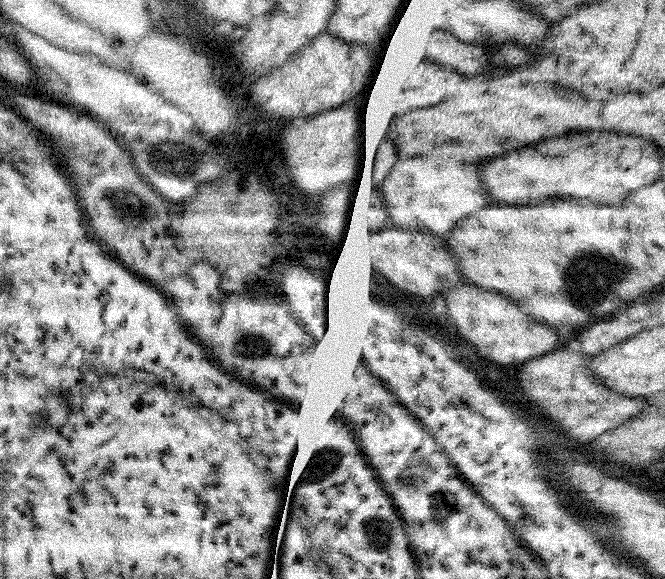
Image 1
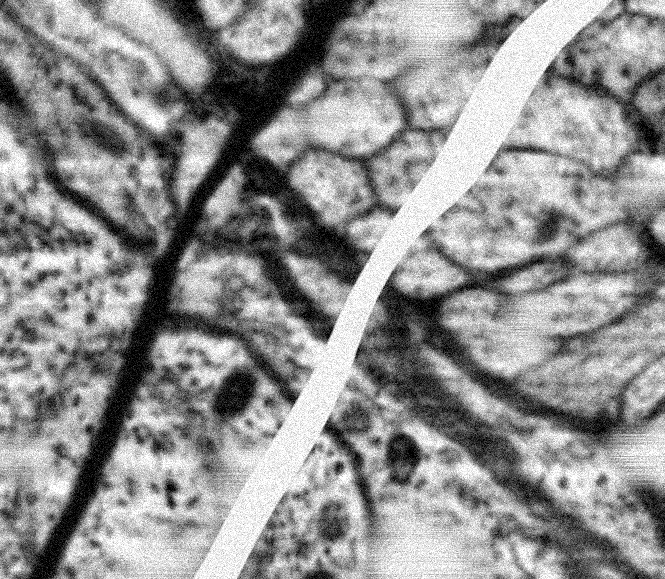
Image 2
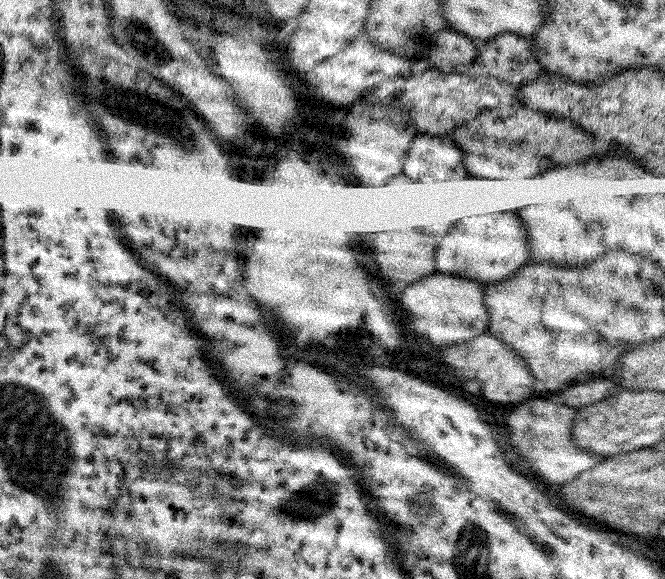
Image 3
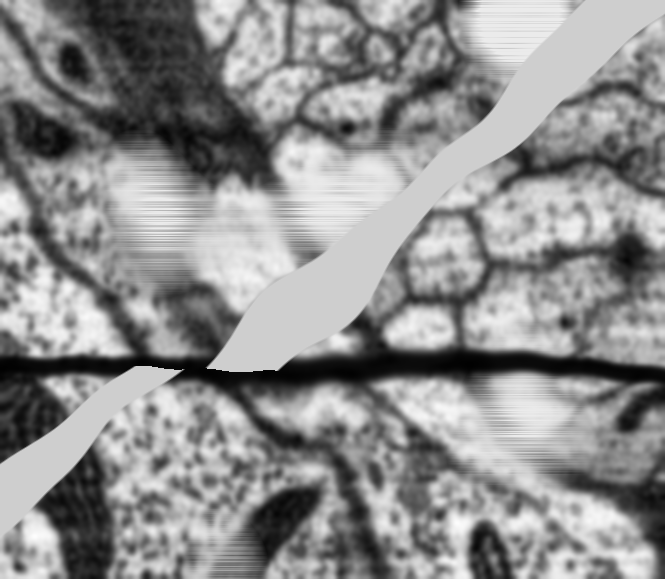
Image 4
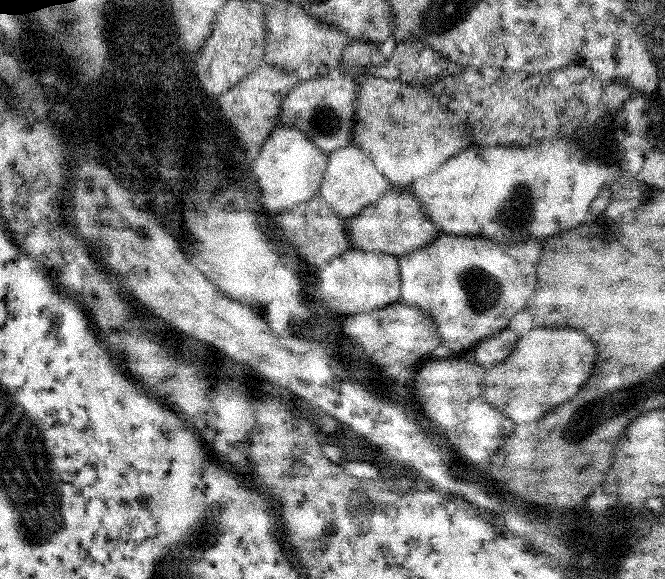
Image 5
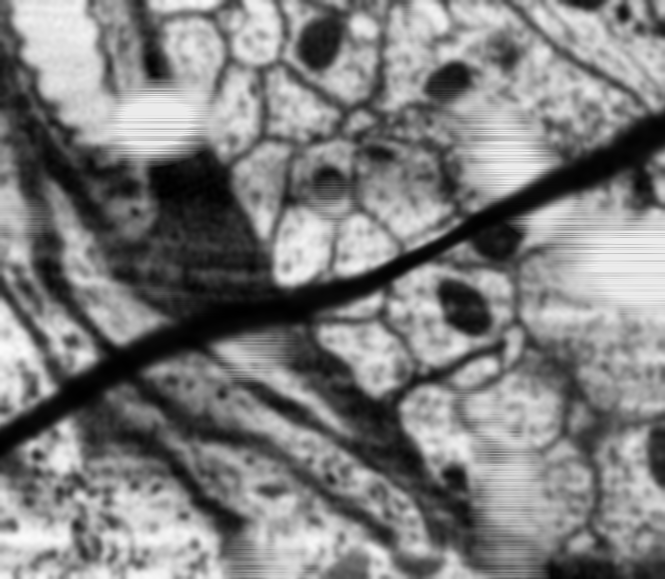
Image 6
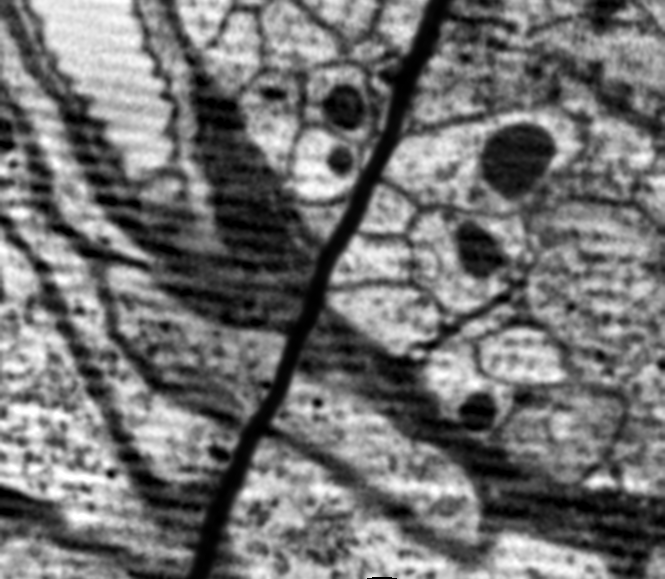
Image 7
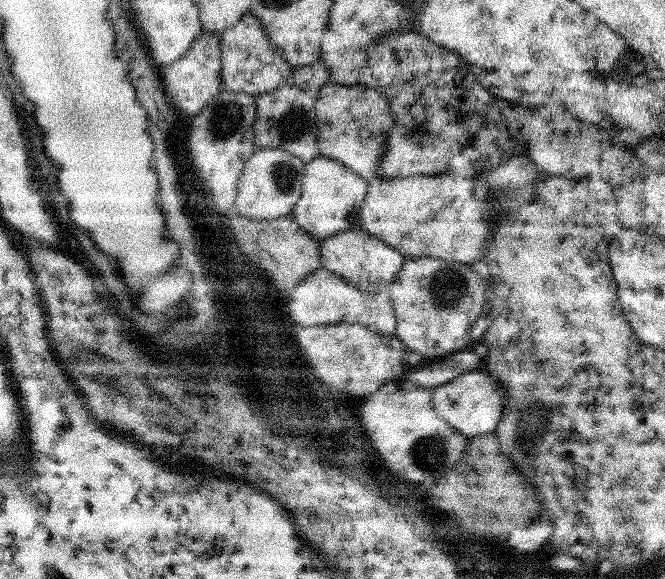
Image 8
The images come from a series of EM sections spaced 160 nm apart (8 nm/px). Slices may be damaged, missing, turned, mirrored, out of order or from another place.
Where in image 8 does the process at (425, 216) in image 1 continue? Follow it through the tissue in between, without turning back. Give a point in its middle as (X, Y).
(361, 259)

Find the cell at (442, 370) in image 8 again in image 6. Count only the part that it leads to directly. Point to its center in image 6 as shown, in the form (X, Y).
(475, 372)

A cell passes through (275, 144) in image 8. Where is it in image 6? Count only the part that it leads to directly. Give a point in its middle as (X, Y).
(323, 173)

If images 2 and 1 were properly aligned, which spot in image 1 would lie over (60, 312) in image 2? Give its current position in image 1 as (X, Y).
(65, 369)

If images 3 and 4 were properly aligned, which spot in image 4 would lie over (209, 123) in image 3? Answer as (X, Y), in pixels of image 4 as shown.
(154, 147)

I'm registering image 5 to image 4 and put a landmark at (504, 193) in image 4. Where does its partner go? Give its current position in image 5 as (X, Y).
(468, 160)

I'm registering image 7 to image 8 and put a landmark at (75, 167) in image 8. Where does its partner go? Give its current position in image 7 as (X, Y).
(113, 161)

